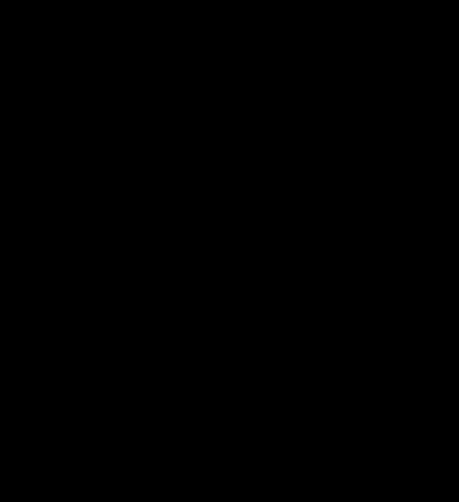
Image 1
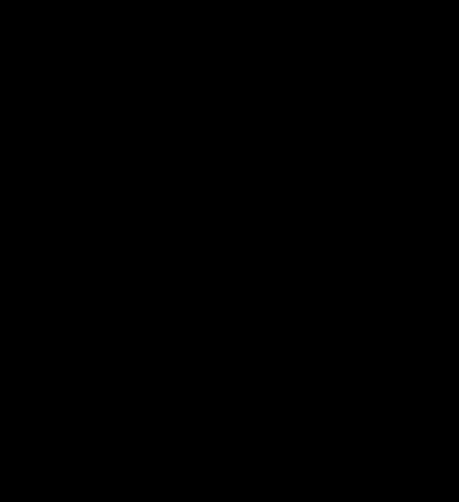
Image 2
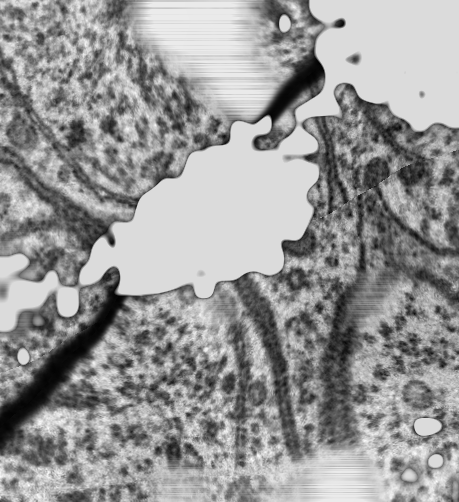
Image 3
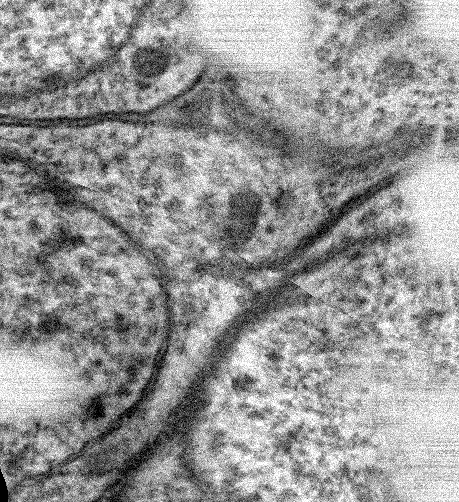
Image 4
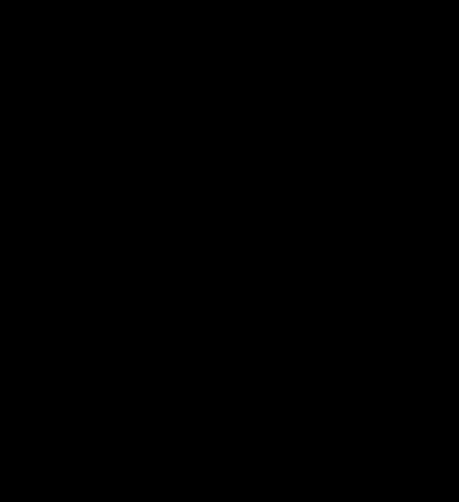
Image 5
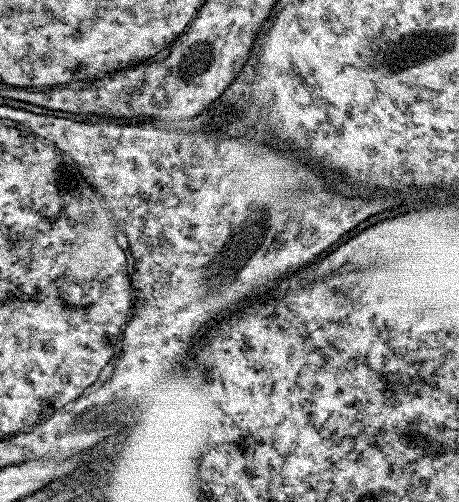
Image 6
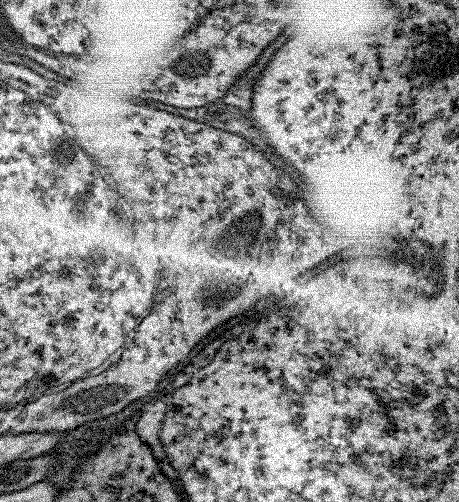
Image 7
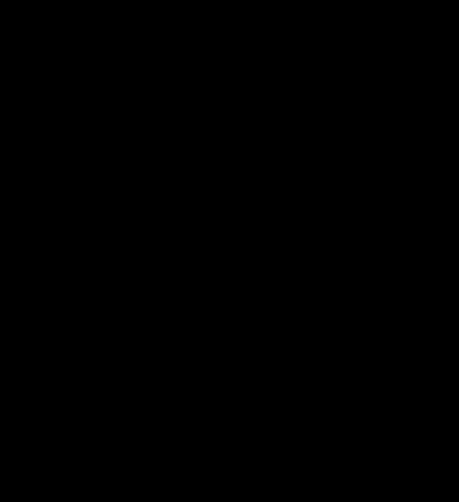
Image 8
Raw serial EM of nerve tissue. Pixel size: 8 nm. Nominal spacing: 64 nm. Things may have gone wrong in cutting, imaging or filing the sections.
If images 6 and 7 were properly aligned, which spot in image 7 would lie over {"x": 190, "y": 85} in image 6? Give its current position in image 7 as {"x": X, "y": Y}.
{"x": 189, "y": 83}

